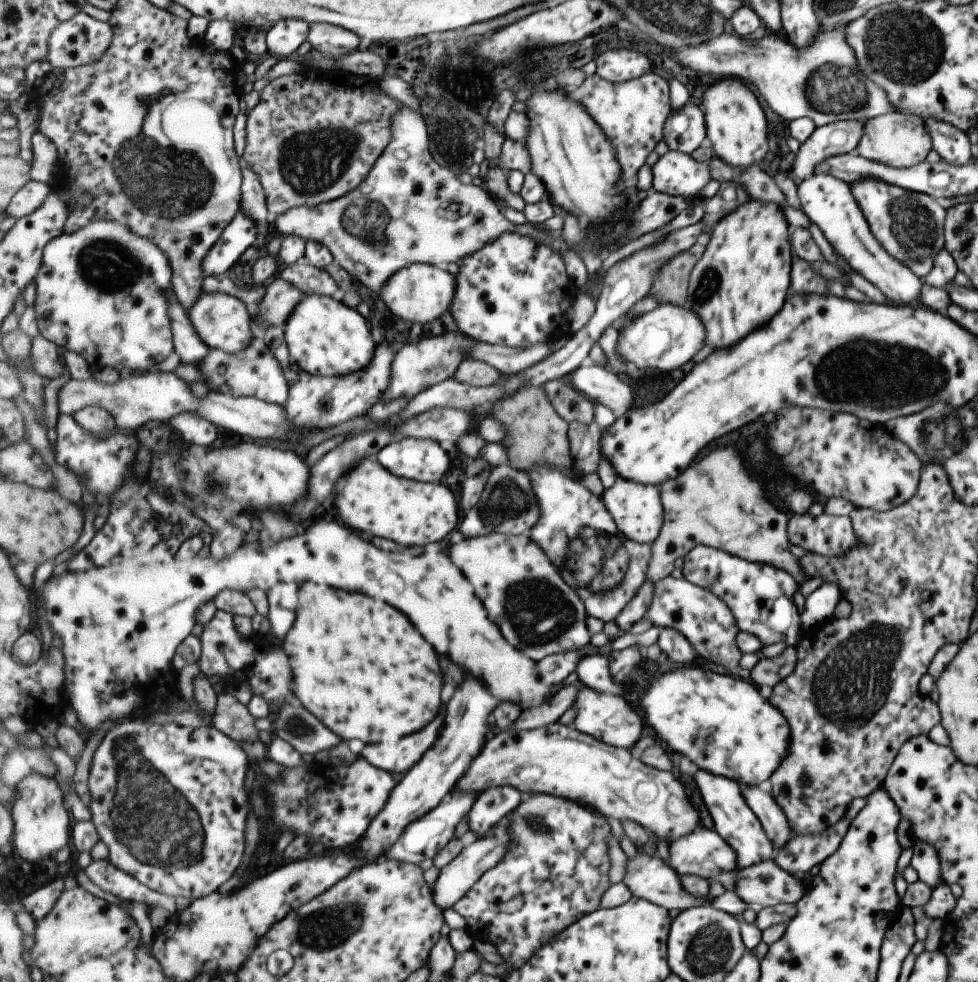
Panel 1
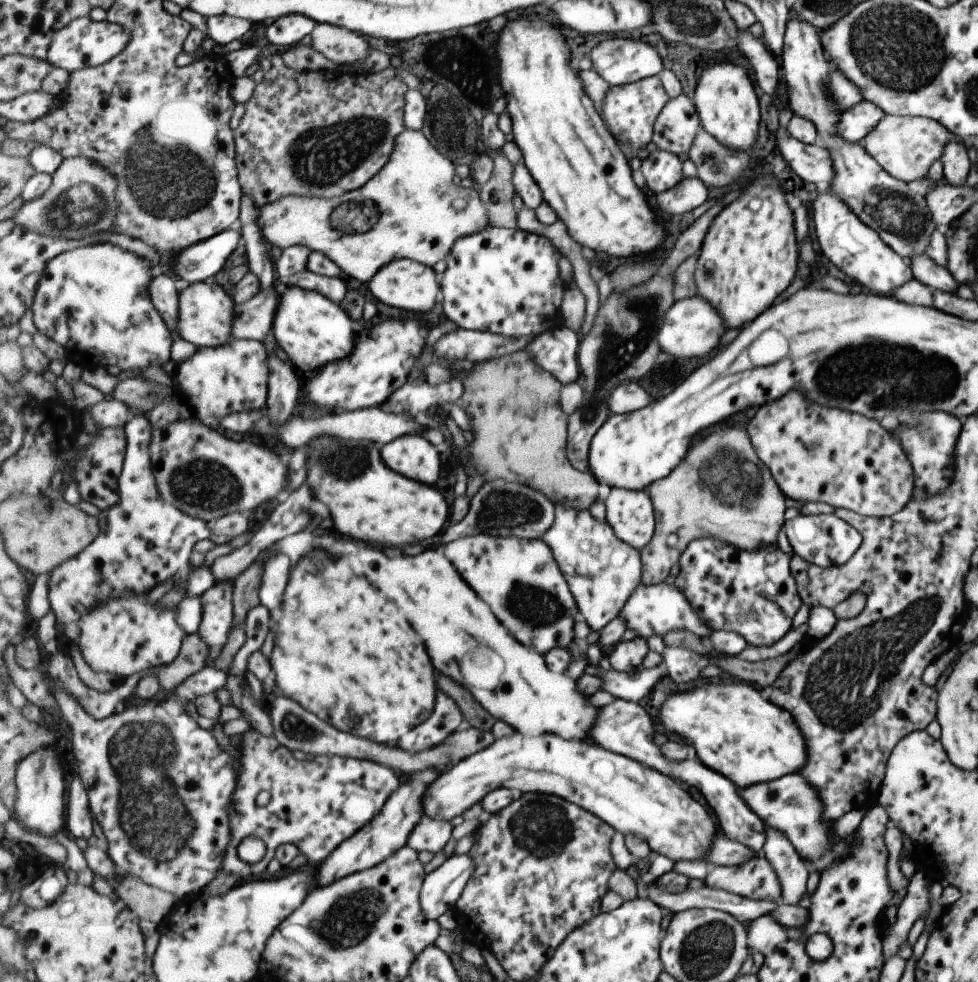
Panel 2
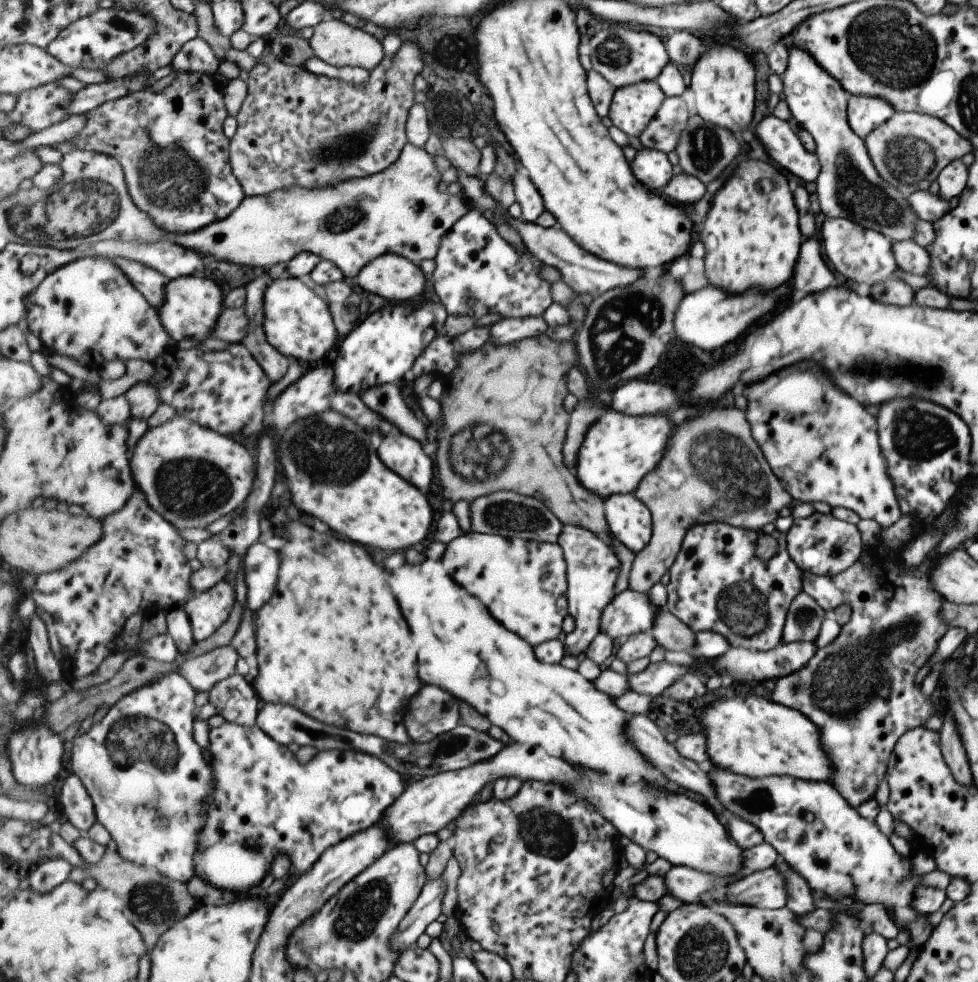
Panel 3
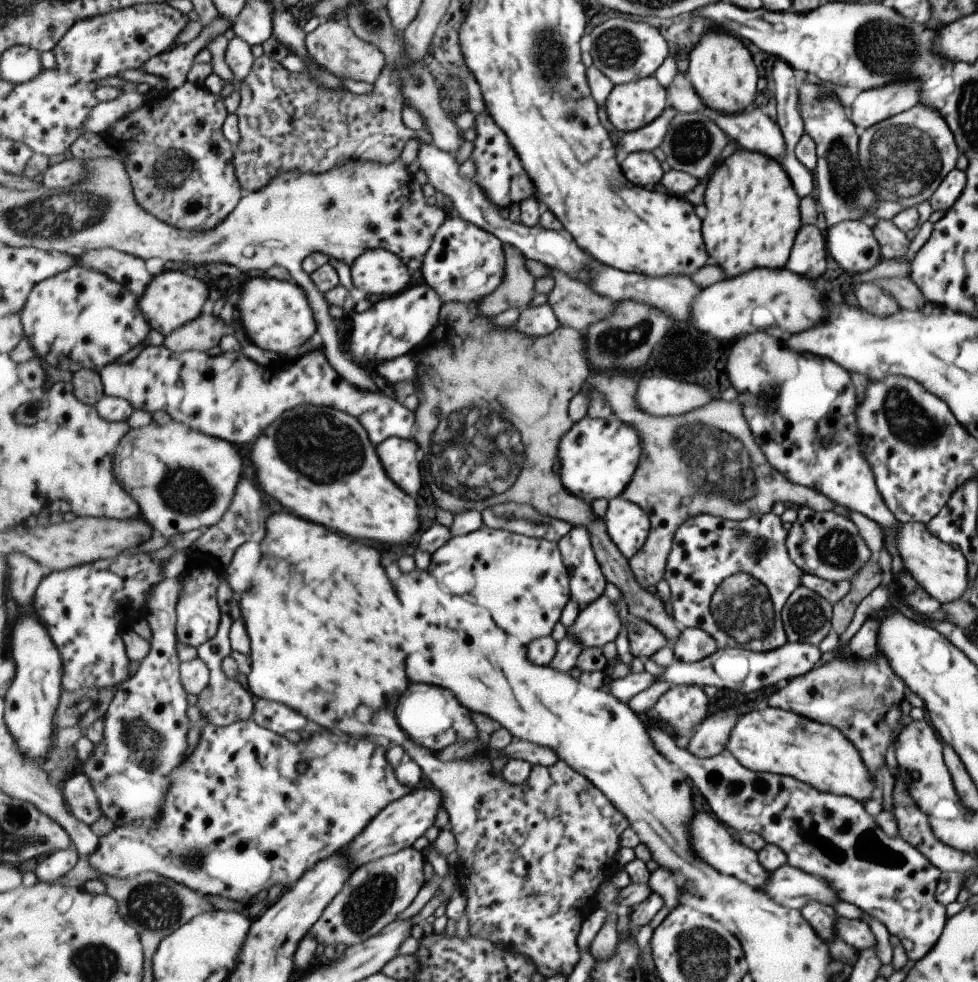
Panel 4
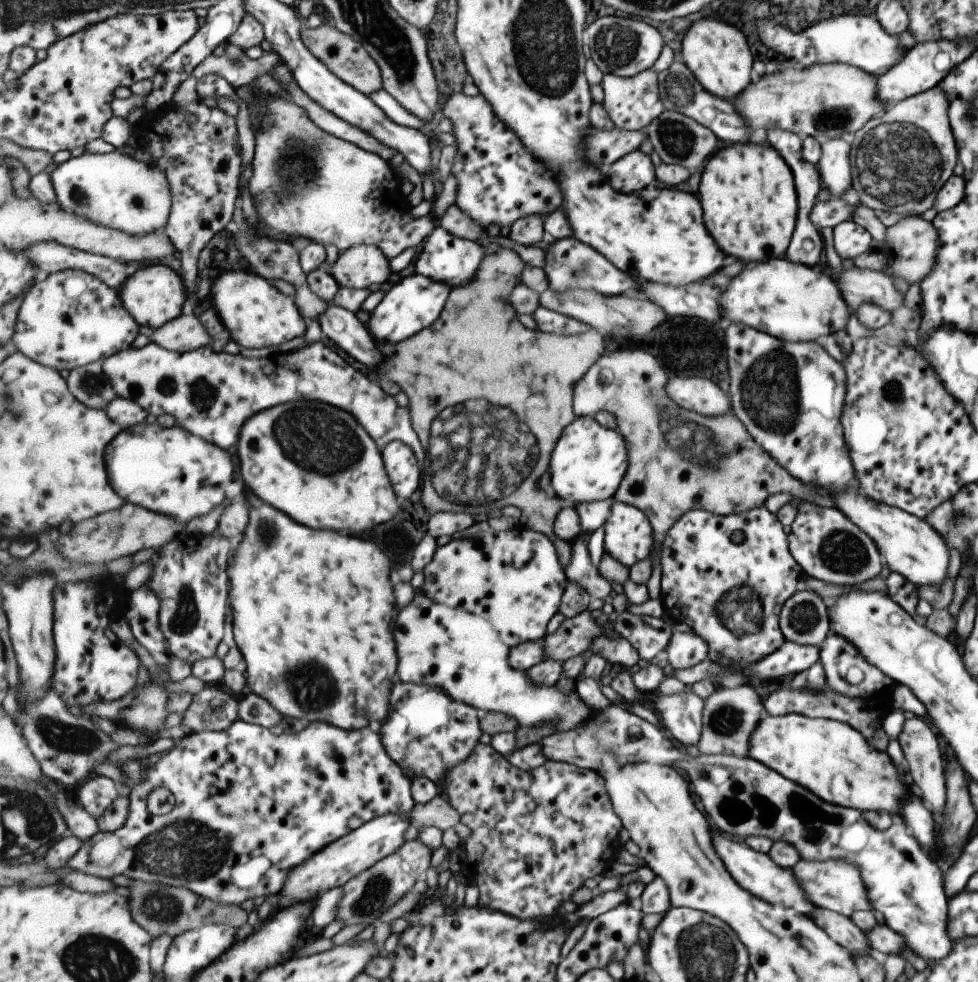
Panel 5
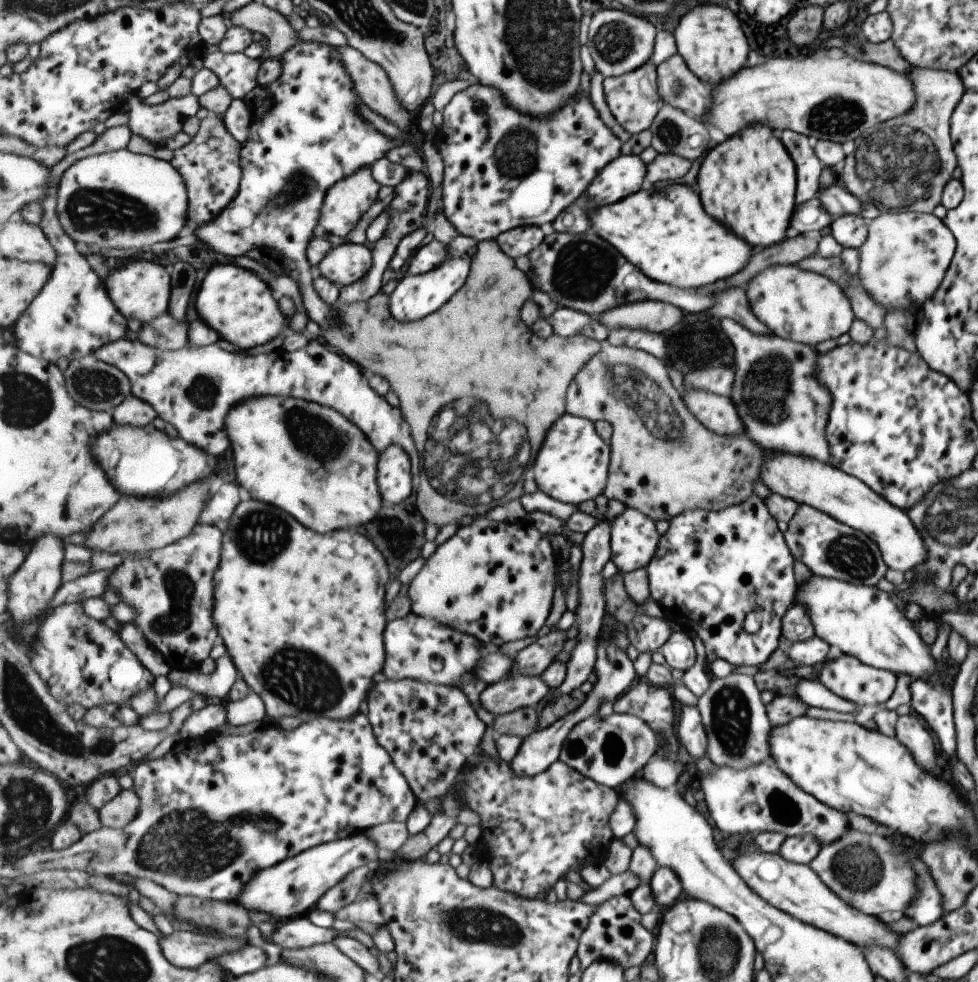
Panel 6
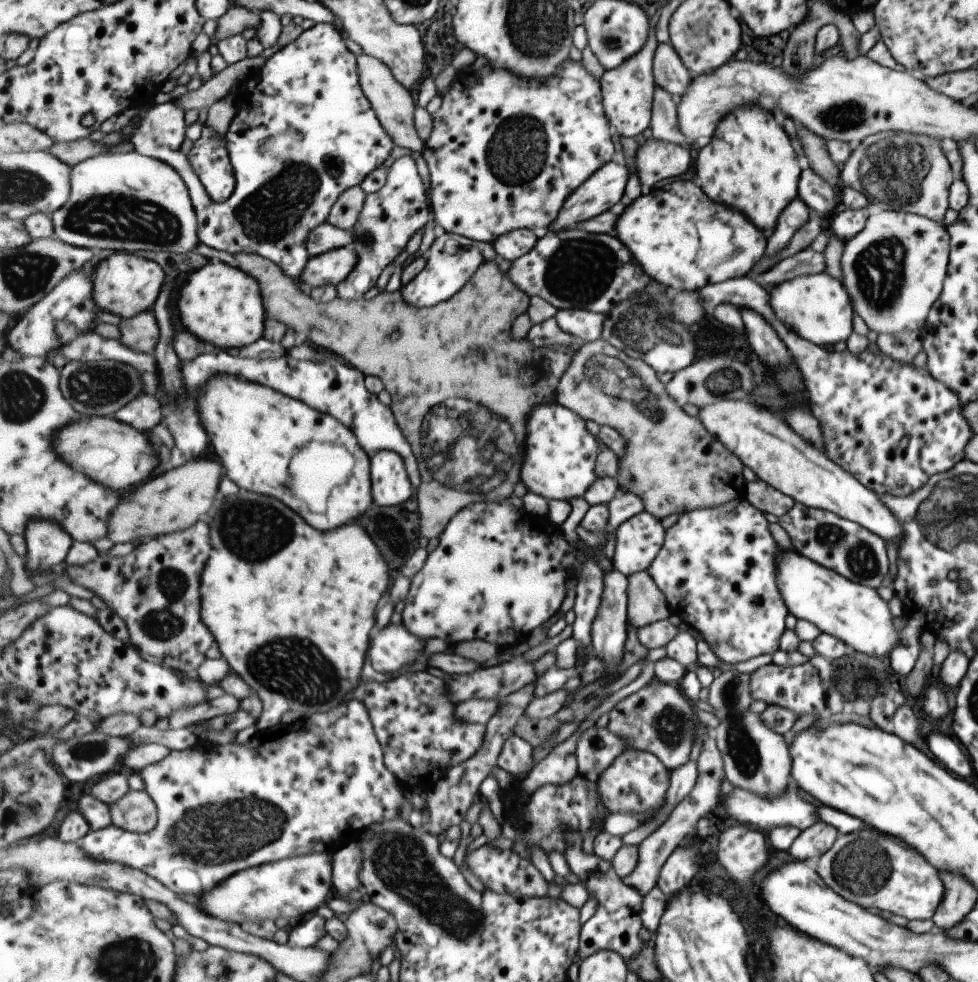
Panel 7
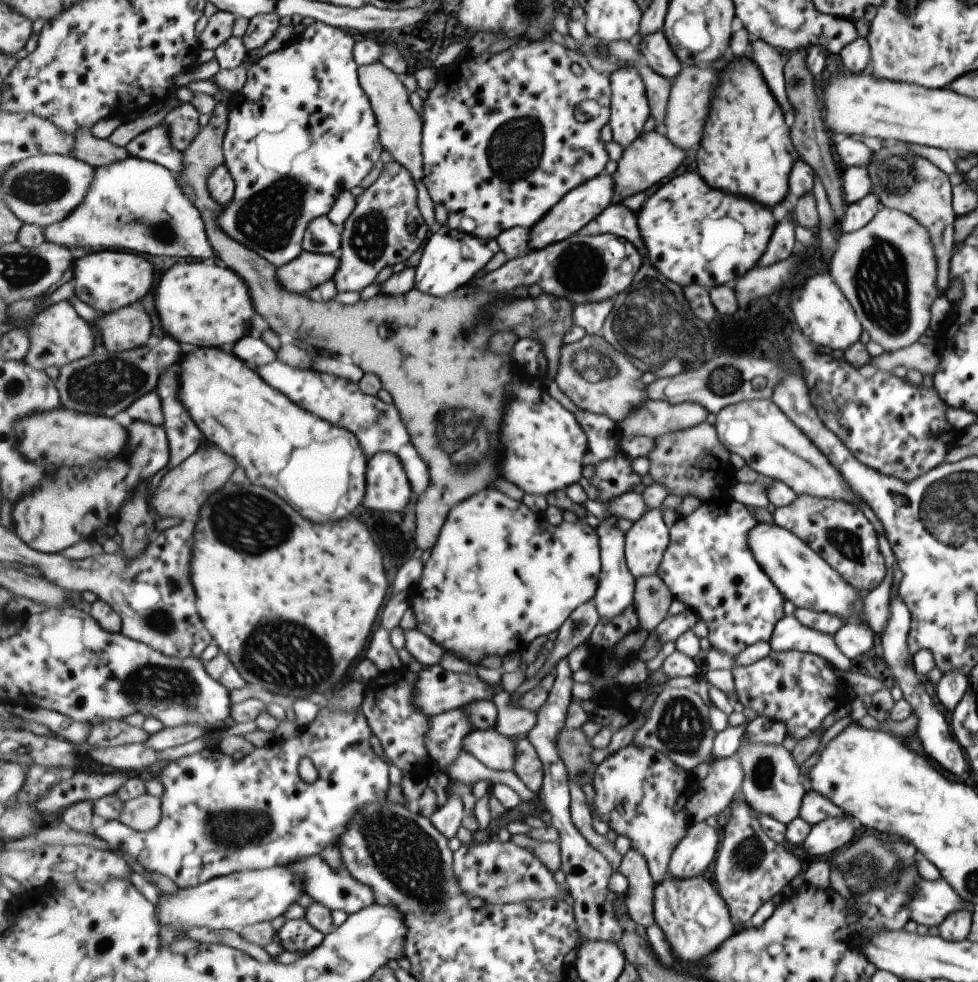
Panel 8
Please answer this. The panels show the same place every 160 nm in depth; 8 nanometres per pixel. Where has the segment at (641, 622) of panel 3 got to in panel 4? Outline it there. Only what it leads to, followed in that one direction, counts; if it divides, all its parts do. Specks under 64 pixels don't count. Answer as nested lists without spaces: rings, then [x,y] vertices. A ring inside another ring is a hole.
[[[603,595],[597,602],[581,611],[576,623],[567,629],[567,636],[577,639],[583,649],[601,648],[607,642],[615,642],[618,639],[619,630],[621,630],[621,618],[619,618],[617,611],[617,604]]]

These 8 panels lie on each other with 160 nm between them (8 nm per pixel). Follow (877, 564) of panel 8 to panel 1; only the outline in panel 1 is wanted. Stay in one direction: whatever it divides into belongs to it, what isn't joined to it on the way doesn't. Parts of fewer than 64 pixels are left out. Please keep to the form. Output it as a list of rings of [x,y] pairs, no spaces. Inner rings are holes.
[[[793,513],[787,523],[787,540],[807,553],[822,557],[842,557],[857,544],[847,515],[812,517],[808,513]]]

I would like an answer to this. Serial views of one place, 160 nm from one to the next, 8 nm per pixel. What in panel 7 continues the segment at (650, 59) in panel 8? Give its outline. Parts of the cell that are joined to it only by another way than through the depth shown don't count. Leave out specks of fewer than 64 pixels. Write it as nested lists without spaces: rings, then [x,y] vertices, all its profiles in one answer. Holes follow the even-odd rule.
[[[661,43],[654,56],[654,77],[659,87],[671,92],[678,100],[693,77],[671,43]]]

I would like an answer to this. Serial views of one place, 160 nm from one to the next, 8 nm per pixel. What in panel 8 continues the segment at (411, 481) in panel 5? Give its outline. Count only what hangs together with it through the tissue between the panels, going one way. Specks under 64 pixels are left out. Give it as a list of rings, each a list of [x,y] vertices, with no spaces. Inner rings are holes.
[[[379,452],[369,459],[368,484],[363,508],[401,512],[411,502],[410,479],[402,461],[393,452]]]

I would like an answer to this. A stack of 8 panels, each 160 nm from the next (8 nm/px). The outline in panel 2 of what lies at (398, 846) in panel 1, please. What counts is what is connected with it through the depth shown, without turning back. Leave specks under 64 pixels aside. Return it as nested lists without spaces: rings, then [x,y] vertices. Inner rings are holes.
[[[424,816],[411,833],[408,846],[417,852],[427,850],[436,855],[451,840],[451,830],[453,830],[453,826],[449,822]]]

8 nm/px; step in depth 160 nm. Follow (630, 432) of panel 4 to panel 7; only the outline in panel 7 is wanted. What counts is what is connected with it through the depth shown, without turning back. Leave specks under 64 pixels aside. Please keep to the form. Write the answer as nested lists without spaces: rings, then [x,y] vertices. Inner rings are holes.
[[[555,400],[535,405],[526,429],[526,456],[522,464],[521,481],[528,492],[544,496],[547,500],[570,501],[584,496],[598,479],[595,476],[595,460],[599,454],[599,442],[587,430],[584,418]]]

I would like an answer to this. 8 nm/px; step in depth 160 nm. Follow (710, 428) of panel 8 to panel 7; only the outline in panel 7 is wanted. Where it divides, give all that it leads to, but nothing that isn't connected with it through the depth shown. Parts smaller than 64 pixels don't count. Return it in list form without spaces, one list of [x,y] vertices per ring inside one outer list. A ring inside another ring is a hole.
[[[601,338],[599,340],[585,343],[582,347],[578,348],[575,353],[574,360],[570,364],[570,367],[566,370],[566,374],[562,376],[557,390],[557,401],[563,406],[574,410],[582,416],[584,420],[592,420],[599,425],[609,425],[618,430],[627,440],[628,449],[626,454],[622,458],[618,458],[620,462],[619,473],[615,477],[618,480],[620,486],[625,488],[627,492],[638,494],[643,497],[646,502],[646,510],[649,511],[653,516],[658,517],[659,520],[679,512],[683,513],[702,508],[719,507],[725,503],[731,502],[735,499],[745,498],[747,480],[743,476],[744,462],[734,452],[723,444],[722,440],[719,440],[716,436],[713,436],[704,426],[703,421],[696,416],[689,416],[685,410],[678,404],[678,402],[667,392],[666,385],[659,380],[658,372],[643,359],[631,358],[626,352],[615,348],[610,342]]]

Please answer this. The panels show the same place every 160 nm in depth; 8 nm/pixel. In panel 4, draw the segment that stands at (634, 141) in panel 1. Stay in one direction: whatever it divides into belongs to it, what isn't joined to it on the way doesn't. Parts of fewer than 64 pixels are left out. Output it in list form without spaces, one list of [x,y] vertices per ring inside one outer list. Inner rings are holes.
[[[655,75],[615,85],[605,104],[608,120],[620,134],[638,131],[653,123],[668,106],[667,88]]]

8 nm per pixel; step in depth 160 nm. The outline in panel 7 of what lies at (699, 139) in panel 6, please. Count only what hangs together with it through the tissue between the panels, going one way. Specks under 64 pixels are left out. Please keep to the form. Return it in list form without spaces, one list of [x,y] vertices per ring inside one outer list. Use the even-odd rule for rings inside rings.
[[[657,86],[654,94],[654,112],[650,130],[653,138],[663,142],[685,146],[691,143],[678,123],[678,100],[663,87]]]

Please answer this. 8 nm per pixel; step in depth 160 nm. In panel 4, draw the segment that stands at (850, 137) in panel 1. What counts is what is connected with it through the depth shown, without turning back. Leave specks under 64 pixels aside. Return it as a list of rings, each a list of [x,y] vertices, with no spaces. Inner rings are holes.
[[[917,79],[892,82],[861,91],[847,107],[847,113],[854,125],[866,129],[911,108],[918,103],[919,97],[920,82]]]

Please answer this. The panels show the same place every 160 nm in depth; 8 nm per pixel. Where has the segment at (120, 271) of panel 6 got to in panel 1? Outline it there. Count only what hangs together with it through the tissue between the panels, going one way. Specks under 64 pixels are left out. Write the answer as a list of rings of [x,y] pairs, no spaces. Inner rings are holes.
[[[203,291],[201,299],[194,304],[189,316],[200,339],[211,349],[221,349],[231,354],[245,351],[257,335],[253,330],[254,320],[249,316],[247,306],[231,294]]]

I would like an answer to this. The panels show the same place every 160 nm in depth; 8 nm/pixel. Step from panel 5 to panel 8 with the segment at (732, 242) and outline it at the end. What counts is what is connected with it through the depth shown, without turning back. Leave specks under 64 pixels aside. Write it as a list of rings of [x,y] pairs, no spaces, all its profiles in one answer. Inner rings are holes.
[[[733,60],[723,70],[723,80],[719,92],[715,92],[710,119],[697,152],[696,171],[713,188],[749,196],[765,206],[777,204],[787,194],[787,174],[793,170],[791,162],[797,160],[798,154],[791,146],[783,114],[751,60]]]

